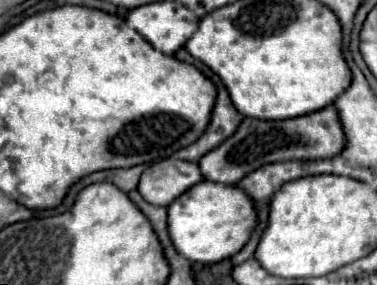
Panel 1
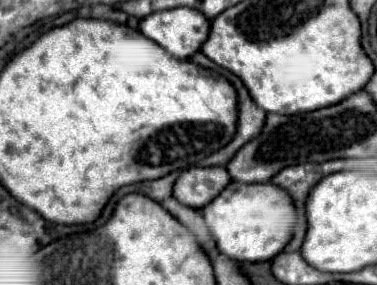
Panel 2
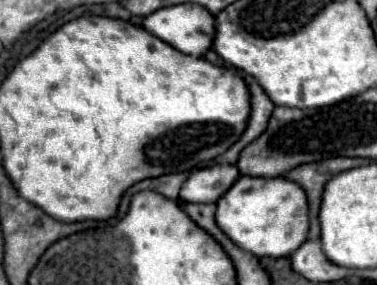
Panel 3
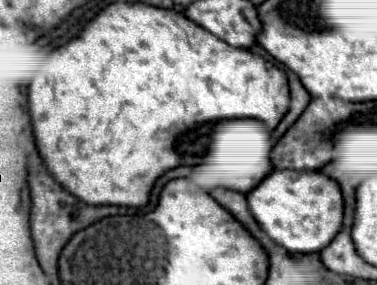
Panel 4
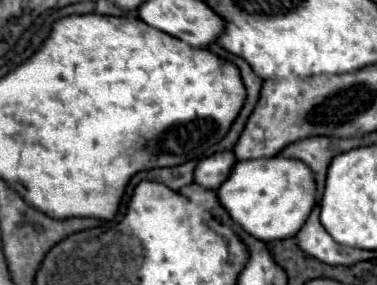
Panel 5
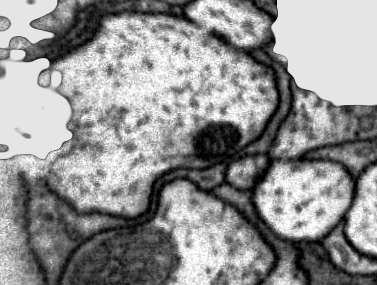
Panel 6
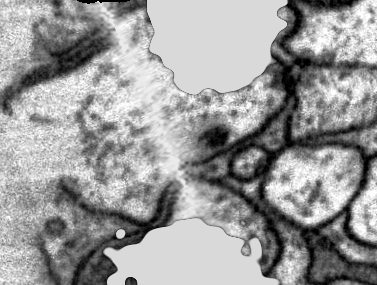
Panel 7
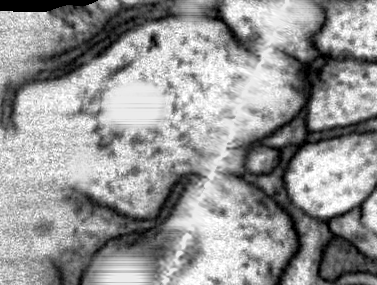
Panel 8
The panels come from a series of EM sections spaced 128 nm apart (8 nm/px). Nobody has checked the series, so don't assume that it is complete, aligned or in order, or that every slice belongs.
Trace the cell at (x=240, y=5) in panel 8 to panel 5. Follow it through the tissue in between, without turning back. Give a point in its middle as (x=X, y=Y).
(x=183, y=17)

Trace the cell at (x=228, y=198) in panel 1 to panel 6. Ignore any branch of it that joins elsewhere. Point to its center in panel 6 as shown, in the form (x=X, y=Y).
(x=300, y=200)

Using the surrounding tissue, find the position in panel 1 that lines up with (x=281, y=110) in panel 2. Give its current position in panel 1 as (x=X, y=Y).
(x=267, y=109)

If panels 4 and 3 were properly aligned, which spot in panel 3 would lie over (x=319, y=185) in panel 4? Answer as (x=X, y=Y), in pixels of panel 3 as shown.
(x=297, y=185)

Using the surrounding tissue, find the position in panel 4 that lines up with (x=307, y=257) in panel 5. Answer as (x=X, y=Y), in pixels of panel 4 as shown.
(x=341, y=268)

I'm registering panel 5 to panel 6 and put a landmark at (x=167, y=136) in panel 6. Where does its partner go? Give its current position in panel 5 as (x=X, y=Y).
(x=143, y=134)

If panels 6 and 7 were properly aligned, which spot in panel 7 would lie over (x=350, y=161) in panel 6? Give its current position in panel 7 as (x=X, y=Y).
(x=346, y=155)

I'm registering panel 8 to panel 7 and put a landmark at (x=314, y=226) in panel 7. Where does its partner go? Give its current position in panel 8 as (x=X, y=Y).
(x=321, y=225)

